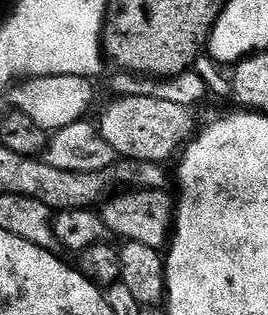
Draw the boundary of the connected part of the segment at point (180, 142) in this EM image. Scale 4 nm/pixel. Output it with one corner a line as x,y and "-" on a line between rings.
123,96
114,98
111,102
113,103
107,104
105,112
101,115
99,130
103,141
107,141
107,145
111,145
111,149
115,149
115,153
122,160
134,159
144,163
168,164
168,159
173,154
174,158
184,148
199,127
197,111
187,105
175,105
174,102
159,101
158,98
139,96

